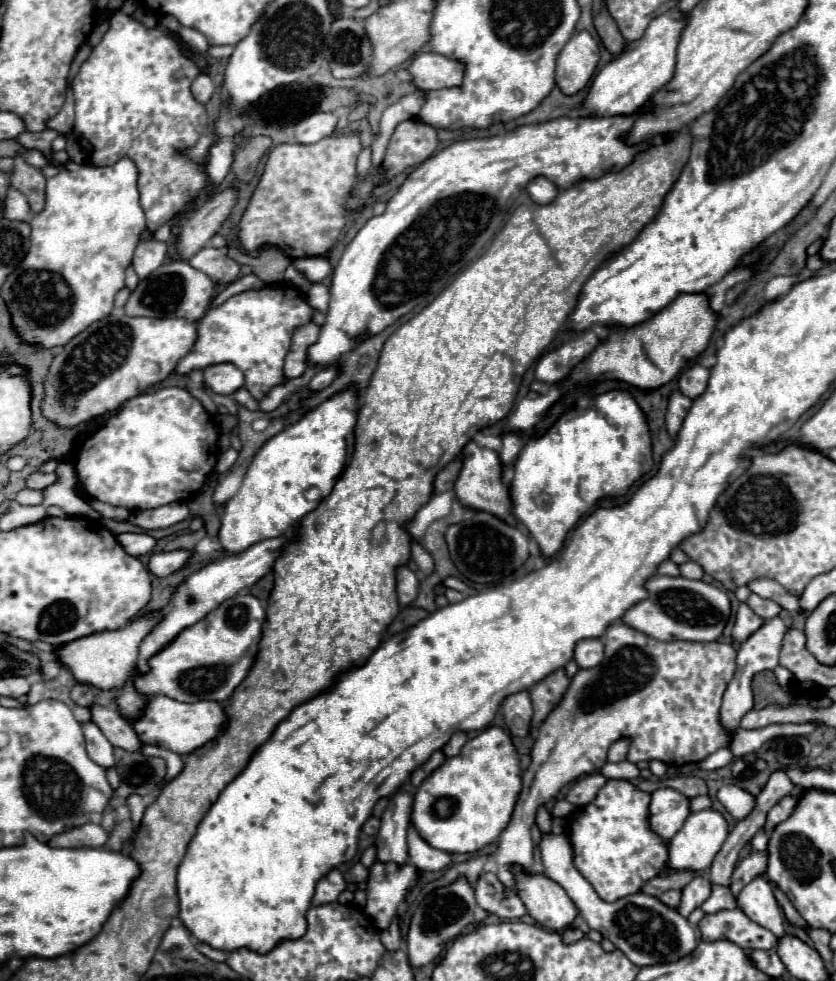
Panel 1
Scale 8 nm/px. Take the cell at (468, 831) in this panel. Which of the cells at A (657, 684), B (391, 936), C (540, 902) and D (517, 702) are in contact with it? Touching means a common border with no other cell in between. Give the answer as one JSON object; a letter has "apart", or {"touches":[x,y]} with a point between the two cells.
{"A":{"touches":[513,808]},"B":"apart","C":"apart","D":{"touches":[509,732]}}

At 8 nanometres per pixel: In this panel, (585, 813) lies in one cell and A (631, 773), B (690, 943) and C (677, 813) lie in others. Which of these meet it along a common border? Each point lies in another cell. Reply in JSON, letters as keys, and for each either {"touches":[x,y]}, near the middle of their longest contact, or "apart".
{"A":{"touches":[622,779]},"B":{"touches":[589,881]},"C":{"touches":[649,822]}}

